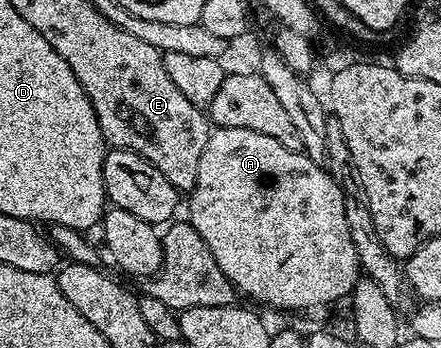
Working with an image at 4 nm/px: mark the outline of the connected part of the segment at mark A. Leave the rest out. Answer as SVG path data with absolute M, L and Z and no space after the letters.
M214 127L207 138L207 146L203 146L203 158L199 158L199 178L193 191L188 193L187 200L189 200L187 223L195 229L199 238L203 238L203 242L207 242L207 250L211 250L215 262L219 262L219 270L223 270L225 277L233 283L242 297L250 296L251 299L258 300L269 308L286 308L289 312L295 311L296 308L317 308L320 304L333 304L344 296L346 299L362 275L361 263L355 245L351 242L351 230L347 230L343 190L339 190L335 178L304 152L287 150L287 146L275 142L275 138L267 138L267 134L255 134L255 130L242 128Z

